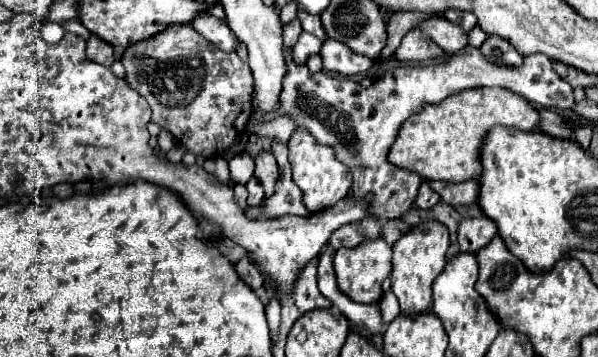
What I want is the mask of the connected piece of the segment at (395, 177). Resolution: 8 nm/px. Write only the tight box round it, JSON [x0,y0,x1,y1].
[248,46,574,220]

